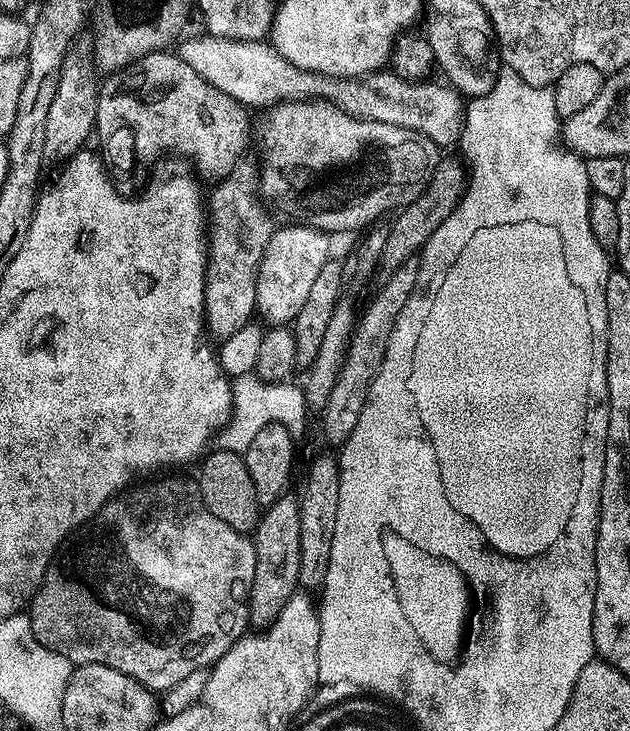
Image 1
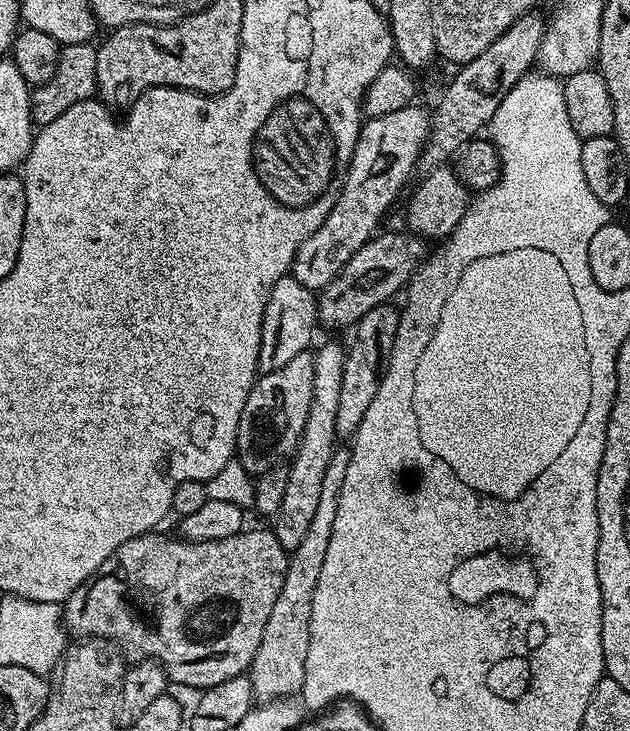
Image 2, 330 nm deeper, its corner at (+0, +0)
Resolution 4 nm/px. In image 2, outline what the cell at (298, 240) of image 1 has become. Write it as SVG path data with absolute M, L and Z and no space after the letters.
M416 107L393 110L390 114L374 116L361 123L360 137L354 146L348 177L344 180L338 202L334 202L334 210L330 210L326 222L322 222L322 226L302 242L292 263L290 275L298 278L302 286L313 290L326 287L340 273L342 266L362 250L366 241L377 235L384 211L399 198L404 187L409 187L408 179L412 171L417 171L420 152L432 133L429 109Z

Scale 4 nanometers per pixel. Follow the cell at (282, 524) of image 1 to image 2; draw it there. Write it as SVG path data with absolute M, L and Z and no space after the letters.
M324 344L314 352L314 388L313 402L310 406L302 438L287 465L286 494L282 497L282 506L278 506L274 517L274 531L278 542L291 554L302 542L310 522L318 510L318 497L322 491L322 477L326 475L326 466L338 447L334 414L338 414L338 394L342 390L342 370L344 369L345 345Z

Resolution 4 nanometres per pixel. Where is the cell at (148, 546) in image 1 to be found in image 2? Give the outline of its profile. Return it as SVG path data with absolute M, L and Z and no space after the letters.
M252 528L241 530L230 538L221 540L185 540L179 535L167 536L164 530L153 530L144 536L130 538L130 542L122 542L102 566L70 598L62 605L62 623L69 633L76 638L91 638L106 640L115 644L123 654L125 661L139 662L141 660L155 660L161 664L173 685L185 684L188 688L203 690L210 686L218 686L218 682L226 682L226 678L245 675L251 669L254 654L258 654L258 646L262 642L262 630L266 630L266 622L270 622L270 610L274 610L274 602L278 602L278 594L282 594L282 582L286 582L286 566L290 553L284 549L282 542L278 542L275 531L268 528Z

